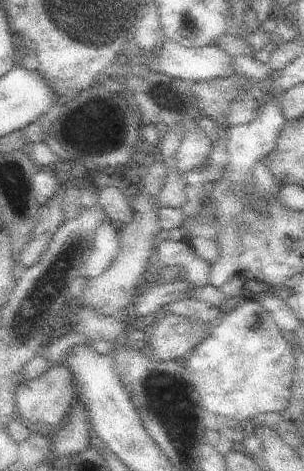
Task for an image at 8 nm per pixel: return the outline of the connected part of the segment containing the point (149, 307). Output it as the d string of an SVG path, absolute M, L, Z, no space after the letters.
M186 279L176 281L176 283L166 283L166 285L146 283L144 289L140 291L140 295L136 297L136 303L130 307L128 321L134 321L134 319L144 317L144 315L156 315L158 311L162 311L162 307L170 299L188 299L192 289L196 289L196 287L186 283Z

